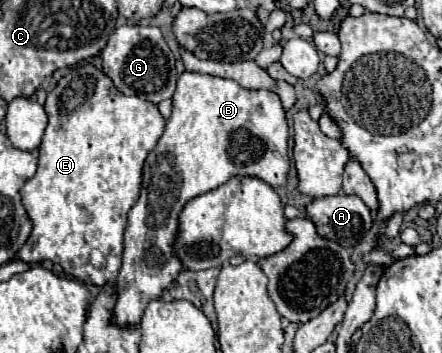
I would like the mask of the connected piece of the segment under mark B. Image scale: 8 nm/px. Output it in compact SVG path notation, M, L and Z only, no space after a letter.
M184 72L178 78L176 92L172 96L174 108L166 122L164 134L156 148L148 154L144 164L144 182L138 202L128 214L128 228L124 234L122 268L116 278L116 304L112 308L112 322L120 328L136 326L150 300L162 296L164 290L176 286L176 278L182 272L180 260L174 256L174 244L178 236L178 216L182 208L196 196L210 192L226 184L232 176L254 176L280 188L288 182L290 158L288 158L288 122L280 98L268 90L246 90L234 80L216 78L198 72Z

